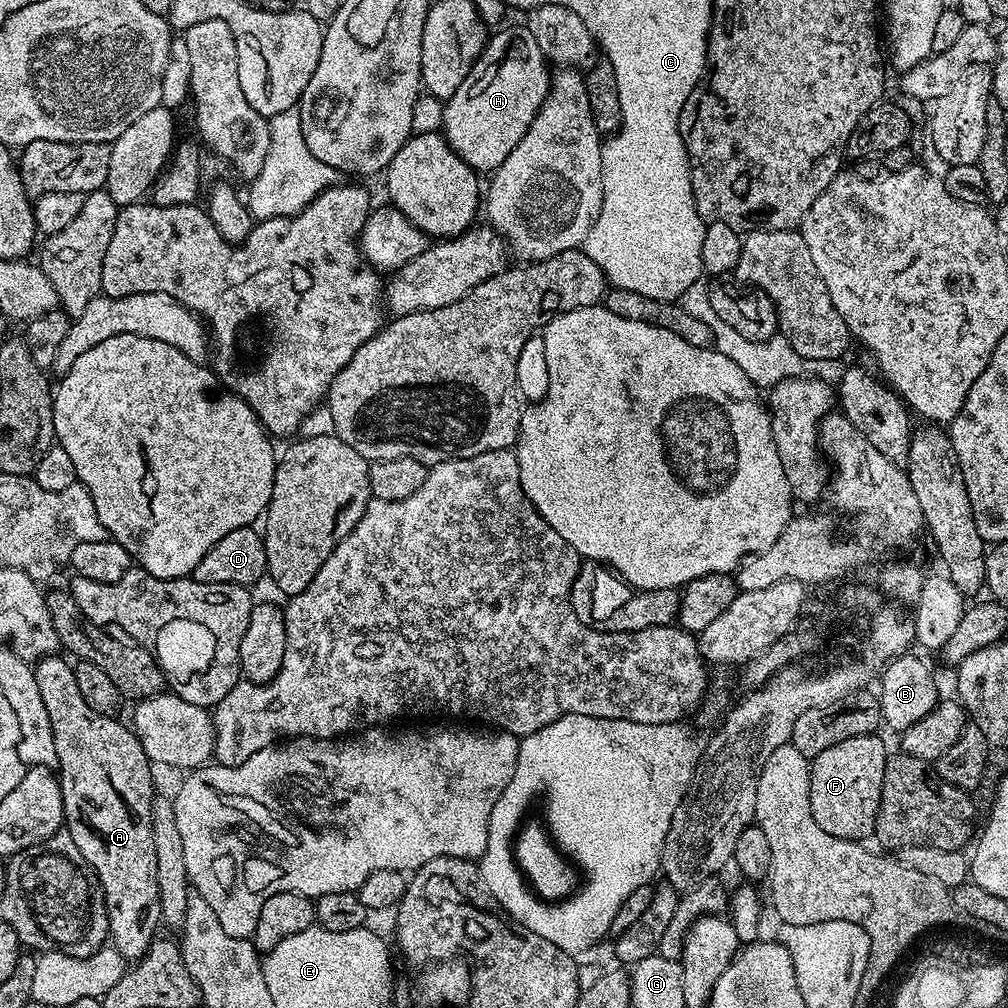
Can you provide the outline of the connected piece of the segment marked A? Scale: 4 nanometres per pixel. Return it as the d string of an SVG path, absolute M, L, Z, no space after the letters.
M60 654L43 656L41 660L35 661L34 667L38 678L38 691L42 694L42 703L46 705L46 715L50 717L50 730L54 730L54 750L56 751L55 767L58 769L58 779L62 790L62 806L64 807L63 827L74 838L74 846L82 850L82 858L86 858L89 869L94 873L100 889L104 892L104 905L108 911L108 935L111 947L117 952L121 952L125 961L139 962L146 954L146 950L157 939L156 927L161 927L162 917L160 914L160 891L158 890L158 857L154 855L154 830L152 829L152 771L154 765L149 760L146 750L142 750L142 742L136 737L127 723L119 724L116 716L98 714L98 710L90 710L90 705L86 698L82 698L82 693L78 690L78 678L76 669L71 663L67 664L63 660L65 657Z

